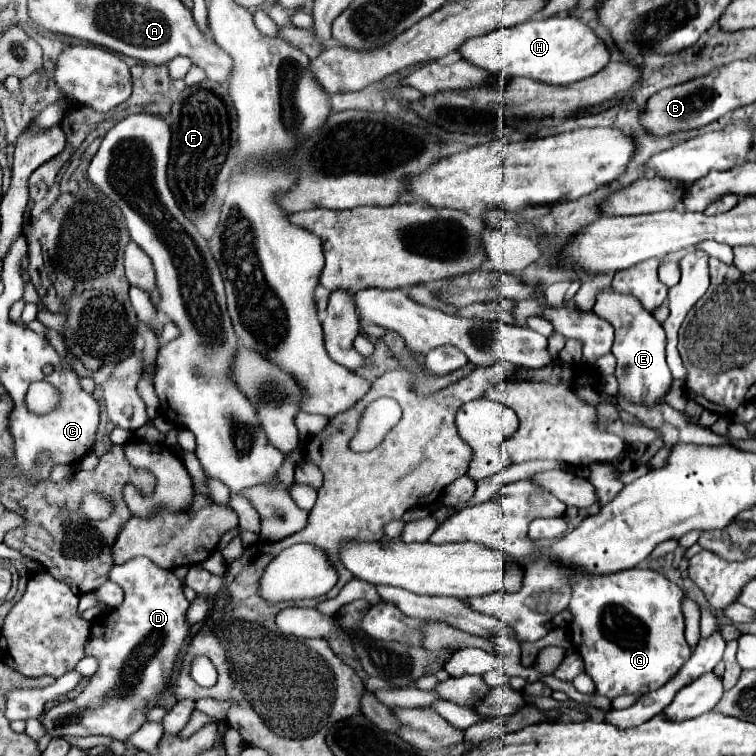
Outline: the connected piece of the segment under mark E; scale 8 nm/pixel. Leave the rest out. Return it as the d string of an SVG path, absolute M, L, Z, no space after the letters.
M614 288L600 290L596 294L596 304L592 310L600 318L608 320L616 330L612 354L618 360L616 366L618 392L628 396L632 402L642 402L642 404L654 404L656 400L664 398L670 388L672 374L668 370L666 354L664 354L666 334L660 322L652 316L652 312L648 312L636 296L620 294Z

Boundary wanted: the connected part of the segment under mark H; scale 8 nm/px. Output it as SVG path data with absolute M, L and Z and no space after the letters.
M574 16L544 18L524 22L512 28L500 28L484 36L470 38L460 46L464 60L492 74L524 76L546 84L572 84L594 76L610 62L608 46L598 34Z

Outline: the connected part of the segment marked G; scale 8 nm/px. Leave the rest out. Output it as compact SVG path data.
M628 568L624 572L592 576L574 572L570 574L570 644L580 652L586 674L596 684L596 694L616 698L620 694L646 694L664 686L678 668L688 660L690 646L684 638L684 616L680 610L684 592L662 574L650 568Z

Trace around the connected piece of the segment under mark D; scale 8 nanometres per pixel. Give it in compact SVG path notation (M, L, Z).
M134 558L128 564L114 566L110 580L124 588L124 602L92 620L90 636L84 644L86 656L96 656L100 668L76 698L60 702L44 714L42 724L48 730L48 736L38 742L42 744L38 745L41 752L47 748L52 736L58 734L102 734L126 742L130 734L148 722L148 710L160 700L184 638L190 632L186 620L190 602L182 592L182 582L172 570L152 564L148 558Z

